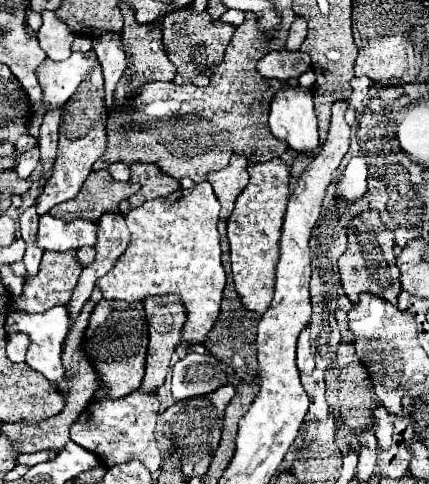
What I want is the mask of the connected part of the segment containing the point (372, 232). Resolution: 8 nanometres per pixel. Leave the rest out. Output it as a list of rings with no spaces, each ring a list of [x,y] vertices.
[[[326,195],[326,199],[330,199],[334,205],[338,205],[338,211],[344,211],[346,217],[350,217],[350,223],[346,225],[348,247],[346,247],[344,255],[338,259],[338,271],[340,271],[342,287],[344,287],[348,299],[352,303],[358,303],[358,295],[368,291],[378,297],[384,297],[390,303],[396,303],[398,293],[400,293],[400,279],[398,279],[400,275],[394,265],[394,231],[382,223],[378,209],[366,209],[360,215],[356,215],[352,209],[352,215],[350,215],[350,205],[348,205],[348,201],[344,201],[344,197]]]

